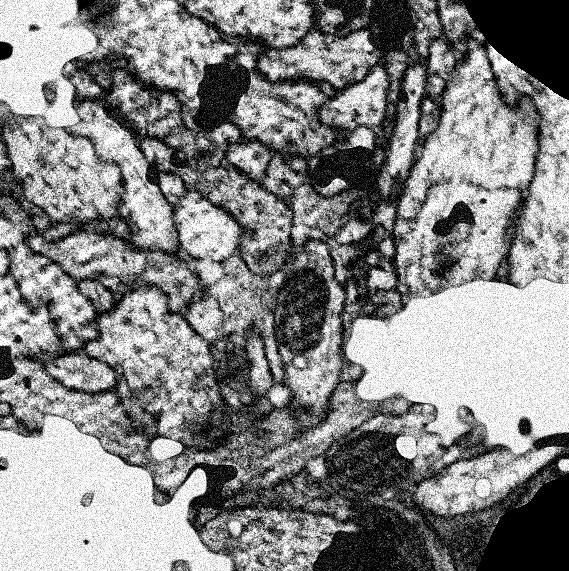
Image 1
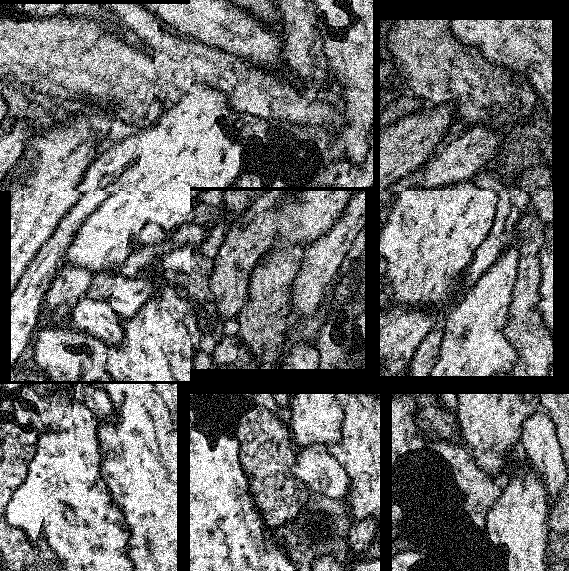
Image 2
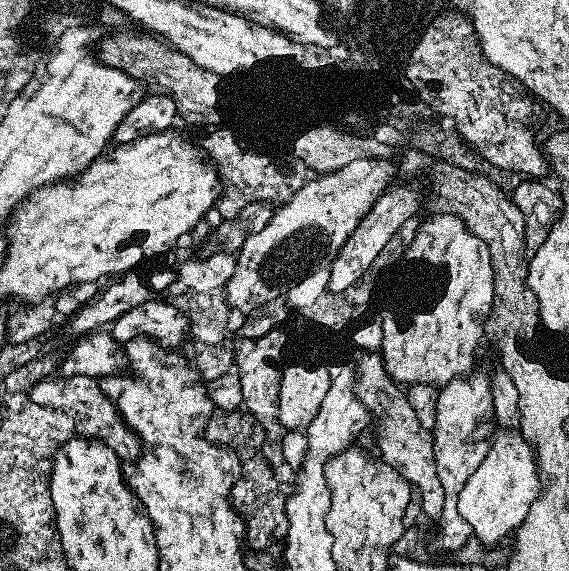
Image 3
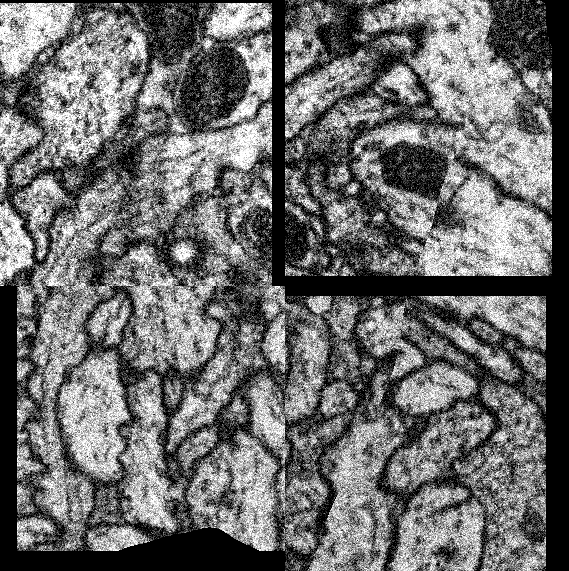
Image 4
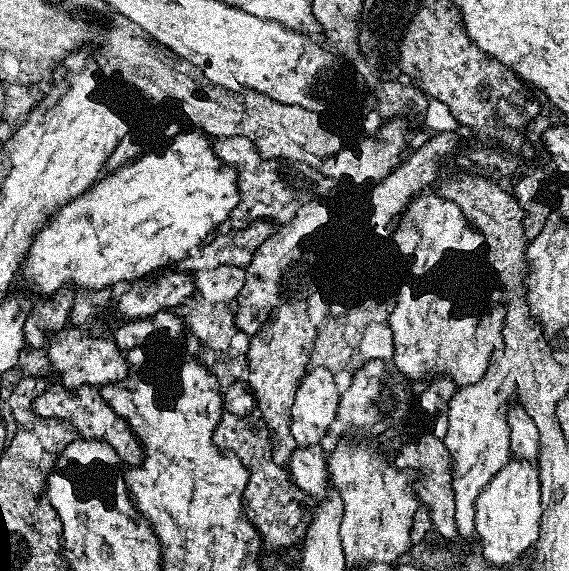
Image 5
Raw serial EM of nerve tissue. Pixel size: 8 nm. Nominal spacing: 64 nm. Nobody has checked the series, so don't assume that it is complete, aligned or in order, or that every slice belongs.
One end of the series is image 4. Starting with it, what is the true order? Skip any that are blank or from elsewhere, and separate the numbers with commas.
4, 1, 3, 5, 2

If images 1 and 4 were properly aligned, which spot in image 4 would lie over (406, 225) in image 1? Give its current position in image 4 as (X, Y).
(401, 216)

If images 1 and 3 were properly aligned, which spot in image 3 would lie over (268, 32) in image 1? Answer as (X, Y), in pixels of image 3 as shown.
(115, 475)

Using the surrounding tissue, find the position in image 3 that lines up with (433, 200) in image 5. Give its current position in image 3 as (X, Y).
(442, 211)

